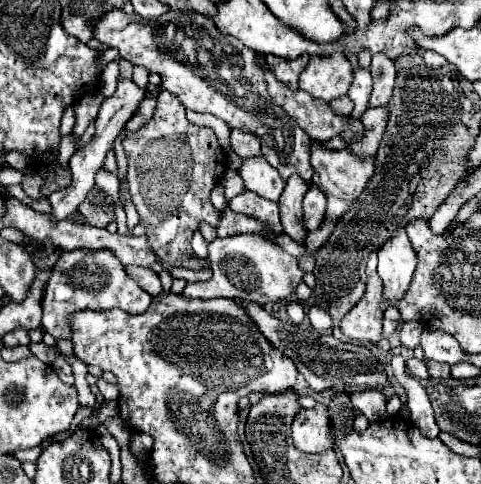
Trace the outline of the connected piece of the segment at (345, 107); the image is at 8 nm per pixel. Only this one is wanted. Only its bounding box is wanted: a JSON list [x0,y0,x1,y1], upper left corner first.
[330,96,354,118]

